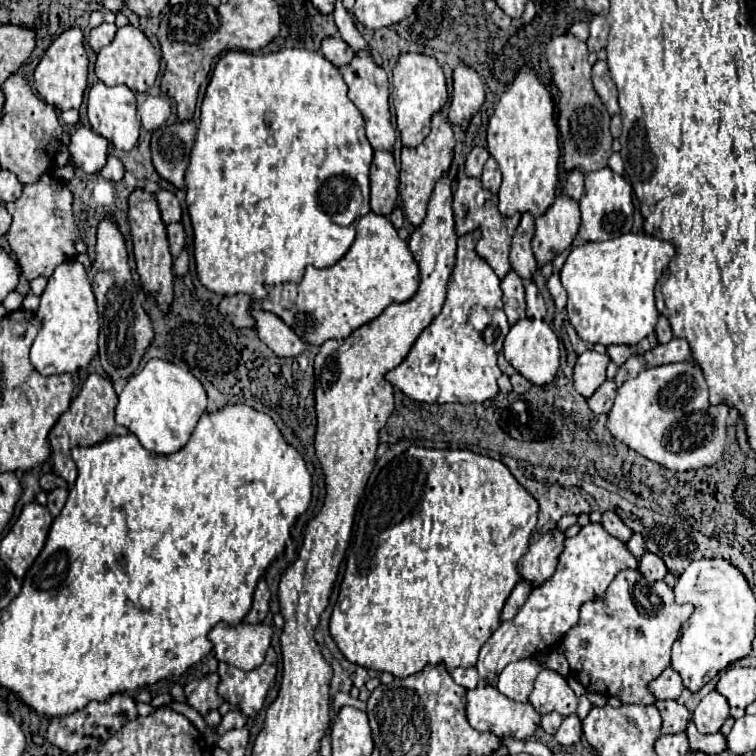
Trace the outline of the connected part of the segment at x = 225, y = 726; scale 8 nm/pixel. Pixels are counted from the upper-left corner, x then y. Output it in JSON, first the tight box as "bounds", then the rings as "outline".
{"bounds":[217,710,247,734],"outline":[[[239,710],[227,712],[227,714],[223,716],[219,728],[217,728],[217,734],[223,734],[223,732],[227,732],[227,730],[231,730],[231,728],[243,728],[245,722],[247,722],[247,716],[243,716]]]}

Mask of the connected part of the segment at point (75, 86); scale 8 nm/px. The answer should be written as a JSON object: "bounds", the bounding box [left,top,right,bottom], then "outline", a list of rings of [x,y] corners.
{"bounds":[35,26,89,110],"outline":[[[73,26],[53,40],[49,50],[41,58],[39,66],[35,68],[37,92],[47,104],[55,106],[57,110],[79,108],[83,102],[83,92],[87,88],[87,64],[89,60],[87,60],[87,52],[83,46],[83,32],[79,26]]]}

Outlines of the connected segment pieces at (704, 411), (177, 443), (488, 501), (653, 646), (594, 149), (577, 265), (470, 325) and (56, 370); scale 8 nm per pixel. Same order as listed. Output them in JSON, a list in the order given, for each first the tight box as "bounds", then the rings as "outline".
[{"bounds":[607,362,729,472],"outline":[[[677,362],[677,364],[665,364],[655,366],[649,370],[643,370],[639,376],[627,380],[615,396],[615,404],[609,412],[607,428],[609,432],[623,444],[627,444],[637,454],[677,472],[677,470],[693,470],[715,464],[725,448],[727,438],[727,414],[729,408],[725,404],[711,406],[707,384],[703,380],[701,370],[693,362]]]},{"bounds":[115,358,207,454],"outline":[[[151,358],[143,370],[133,374],[123,388],[115,412],[117,424],[135,434],[143,448],[155,454],[173,454],[191,438],[199,416],[207,410],[207,394],[203,384],[177,364]]]},{"bounds":[329,446,539,678],"outline":[[[411,446],[405,454],[393,458],[379,472],[379,476],[375,478],[373,486],[367,492],[363,512],[357,522],[357,534],[347,554],[341,592],[333,608],[329,632],[335,644],[339,646],[339,650],[343,652],[343,656],[353,664],[359,664],[377,672],[389,672],[397,678],[413,676],[421,672],[425,666],[429,664],[435,666],[439,662],[445,664],[447,672],[453,672],[457,666],[463,666],[463,668],[475,666],[479,650],[491,638],[495,628],[499,628],[501,624],[501,610],[505,606],[507,596],[511,594],[513,586],[521,580],[517,572],[517,564],[529,548],[529,540],[537,524],[537,514],[539,514],[537,500],[515,480],[515,476],[509,472],[509,468],[501,460],[493,460],[469,450],[429,450],[419,446]]]},{"bounds":[563,570,691,706],"outline":[[[623,570],[607,588],[607,596],[597,602],[587,602],[581,608],[579,626],[571,628],[563,638],[565,644],[565,658],[571,668],[571,676],[585,686],[589,692],[597,692],[603,696],[619,698],[621,704],[639,704],[639,706],[653,706],[655,696],[649,690],[649,682],[655,680],[665,668],[671,666],[671,646],[679,636],[683,622],[691,616],[691,604],[677,604],[673,600],[673,590],[663,582],[647,584],[639,570]]]},{"bounds":[547,34,611,174],"outline":[[[561,34],[547,44],[547,62],[553,72],[553,82],[559,88],[559,132],[563,144],[563,168],[567,172],[581,170],[583,174],[601,170],[611,156],[611,116],[591,84],[591,64],[587,62],[587,44],[575,40],[573,34]]]},{"bounds":[561,232,673,346],"outline":[[[639,232],[573,248],[561,268],[561,284],[567,290],[569,322],[579,338],[589,344],[631,346],[651,334],[659,316],[653,288],[673,254],[673,244]]]},{"bounds":[385,232,509,404],"outline":[[[469,232],[459,238],[457,244],[457,264],[453,270],[453,276],[449,280],[447,300],[441,310],[441,314],[421,332],[421,336],[415,340],[413,348],[409,350],[407,358],[393,370],[385,374],[385,378],[397,386],[403,394],[407,394],[413,400],[427,402],[427,404],[473,404],[473,402],[485,402],[497,396],[497,378],[501,376],[501,370],[497,366],[497,354],[503,348],[503,340],[509,332],[507,316],[503,312],[503,290],[501,280],[493,272],[493,268],[477,254],[475,250],[475,236]]]},{"bounds":[31,260,99,376],"outline":[[[67,260],[53,270],[45,292],[41,294],[37,318],[41,328],[31,346],[31,364],[39,374],[49,376],[75,372],[93,360],[97,354],[99,314],[87,270],[79,260]]]}]

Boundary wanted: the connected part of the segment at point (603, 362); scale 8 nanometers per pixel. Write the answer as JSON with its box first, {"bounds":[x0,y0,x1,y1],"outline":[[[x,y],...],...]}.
{"bounds":[573,350,609,398],"outline":[[[587,350],[577,358],[577,364],[573,368],[573,380],[575,380],[575,390],[585,396],[591,398],[593,392],[605,382],[605,370],[609,364],[609,356],[607,354],[597,354],[595,350]]]}

